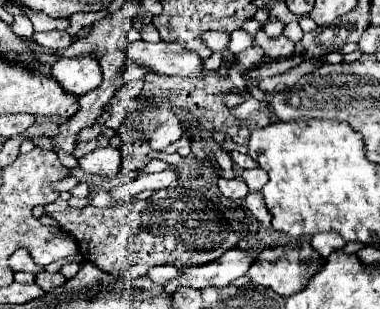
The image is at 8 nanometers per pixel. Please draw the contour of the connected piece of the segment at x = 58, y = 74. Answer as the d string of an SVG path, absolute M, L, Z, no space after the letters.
M90 55L56 61L52 65L52 77L60 83L60 87L66 93L76 95L76 97L82 97L94 91L102 81L98 61Z

